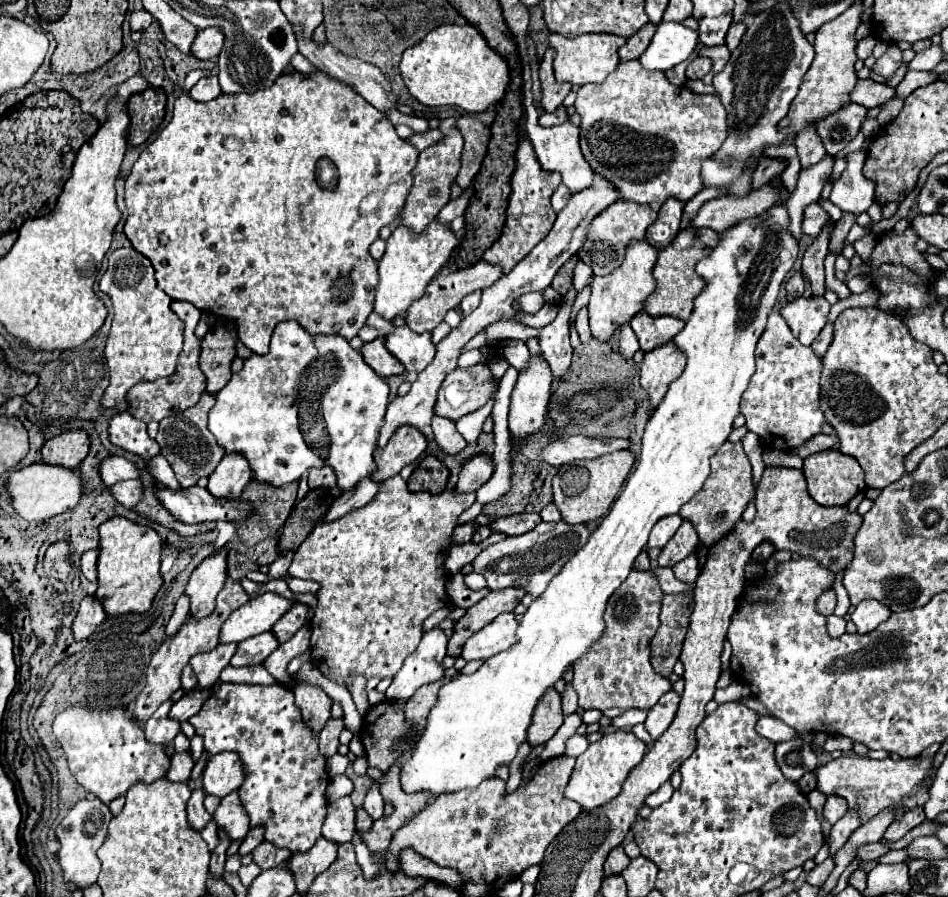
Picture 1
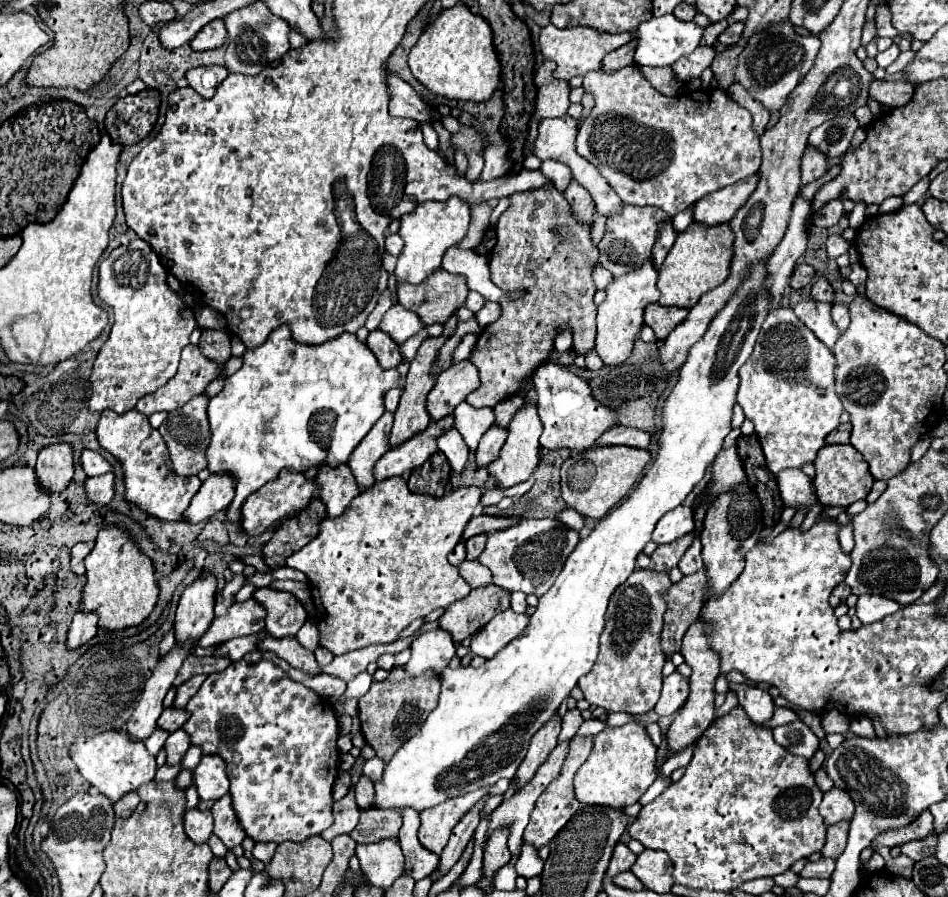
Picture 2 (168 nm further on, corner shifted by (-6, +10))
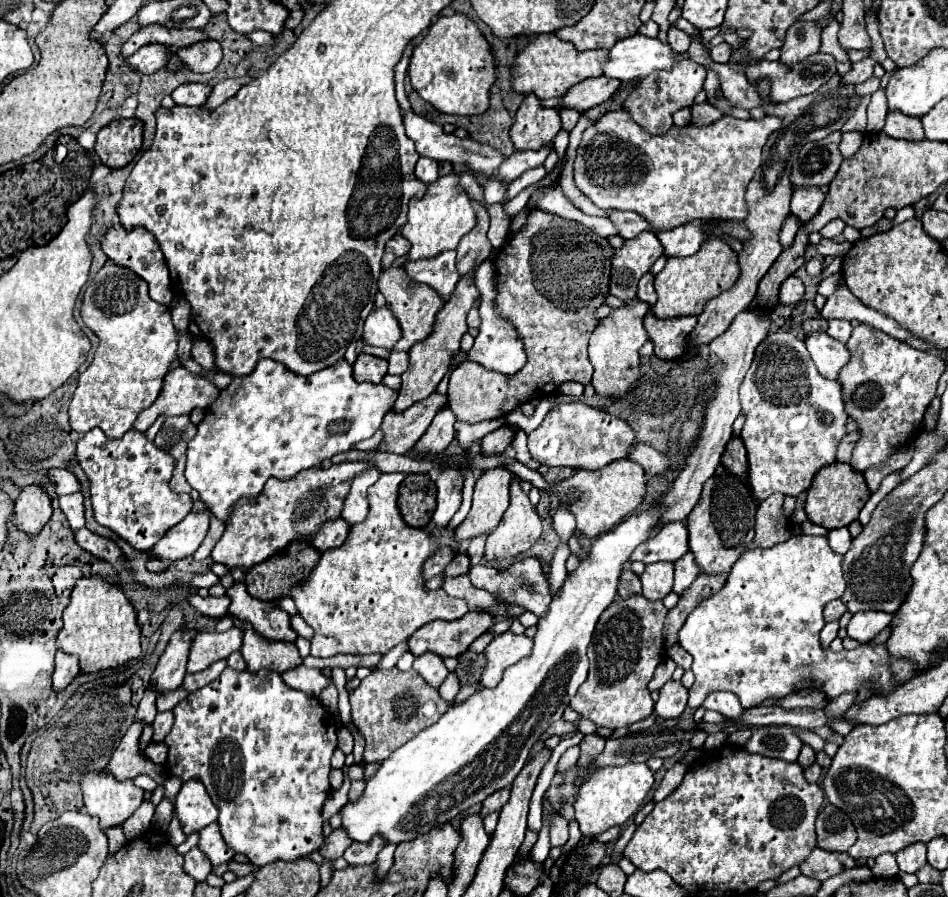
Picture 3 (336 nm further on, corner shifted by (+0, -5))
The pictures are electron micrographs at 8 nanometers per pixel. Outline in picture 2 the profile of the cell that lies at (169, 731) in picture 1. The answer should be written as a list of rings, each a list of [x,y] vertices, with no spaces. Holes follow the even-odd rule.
[[[156,729],[156,733],[152,733],[152,737],[144,745],[146,745],[146,749],[152,757],[158,757],[158,753],[164,747],[166,739],[168,739],[168,733],[162,733],[162,729]]]

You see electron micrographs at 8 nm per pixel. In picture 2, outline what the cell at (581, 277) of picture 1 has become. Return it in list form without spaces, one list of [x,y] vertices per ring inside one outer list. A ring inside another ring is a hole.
[[[602,265],[596,267],[596,271],[594,271],[594,283],[596,283],[598,289],[606,289],[606,285],[608,285],[612,279],[614,279],[614,277],[612,277],[606,269],[602,269]]]

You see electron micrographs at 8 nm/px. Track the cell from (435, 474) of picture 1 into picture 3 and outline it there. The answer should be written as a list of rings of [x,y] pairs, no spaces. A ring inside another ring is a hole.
[[[406,474],[400,484],[398,508],[408,526],[428,526],[436,510],[436,486],[428,474]]]

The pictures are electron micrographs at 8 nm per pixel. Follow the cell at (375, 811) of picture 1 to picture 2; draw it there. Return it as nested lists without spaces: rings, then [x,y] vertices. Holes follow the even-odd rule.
[[[372,757],[364,765],[364,775],[370,777],[372,781],[378,781],[378,777],[382,777],[382,769],[384,769],[384,761],[378,757]]]

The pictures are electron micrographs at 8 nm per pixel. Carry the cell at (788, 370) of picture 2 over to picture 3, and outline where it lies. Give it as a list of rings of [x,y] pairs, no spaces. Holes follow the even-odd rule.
[[[792,332],[768,334],[758,344],[754,362],[740,384],[740,402],[742,414],[746,416],[740,436],[748,450],[748,484],[756,498],[766,500],[774,492],[798,496],[800,492],[810,488],[818,468],[836,462],[836,444],[846,434],[844,426],[848,420],[840,384],[816,372],[816,364],[812,364],[804,340],[794,336]]]

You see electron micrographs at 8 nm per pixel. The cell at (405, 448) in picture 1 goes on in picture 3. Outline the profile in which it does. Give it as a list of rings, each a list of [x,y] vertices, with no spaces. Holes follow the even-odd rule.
[[[472,272],[472,274],[466,274],[466,276],[460,280],[456,292],[446,300],[444,308],[442,308],[442,310],[438,312],[438,316],[436,316],[436,324],[434,324],[432,334],[430,334],[426,340],[414,344],[414,346],[408,350],[408,354],[410,354],[410,366],[408,366],[408,370],[402,374],[402,388],[400,388],[400,392],[398,392],[398,400],[396,400],[396,404],[394,404],[394,412],[402,412],[402,410],[406,410],[408,406],[412,406],[414,402],[420,402],[420,400],[428,398],[428,396],[436,390],[436,386],[438,386],[438,382],[442,380],[442,376],[448,372],[450,360],[452,360],[452,356],[454,356],[454,354],[458,352],[458,348],[460,348],[460,338],[462,338],[462,334],[468,330],[468,326],[466,326],[466,314],[468,314],[468,310],[474,306],[474,302],[476,302],[478,296],[480,296],[478,288],[474,286],[474,278],[472,278],[472,276],[474,276],[474,272]]]

